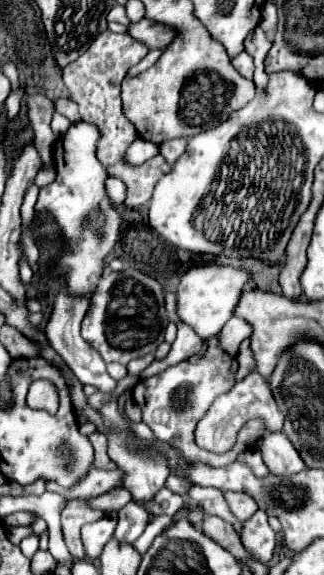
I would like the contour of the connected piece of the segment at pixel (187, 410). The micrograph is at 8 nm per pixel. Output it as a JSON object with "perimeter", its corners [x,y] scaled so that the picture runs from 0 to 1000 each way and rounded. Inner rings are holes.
{"perimeter":[[[670,588],[633,591],[614,616],[515,640],[497,650],[429,661],[429,668],[410,675],[410,692],[435,710],[441,734],[472,748],[472,755],[491,765],[515,765],[522,772],[540,772],[540,779],[552,779],[552,786],[565,786],[565,793],[577,793],[590,807],[651,807],[664,814],[719,807],[744,786],[787,779],[787,769],[818,755],[806,730],[775,730],[738,748],[738,786],[694,786],[694,790],[639,786],[602,772],[596,751],[608,734],[633,723],[633,717],[657,703],[657,696],[725,671],[719,657],[725,657],[731,637],[738,637],[731,623],[682,609]]]}

